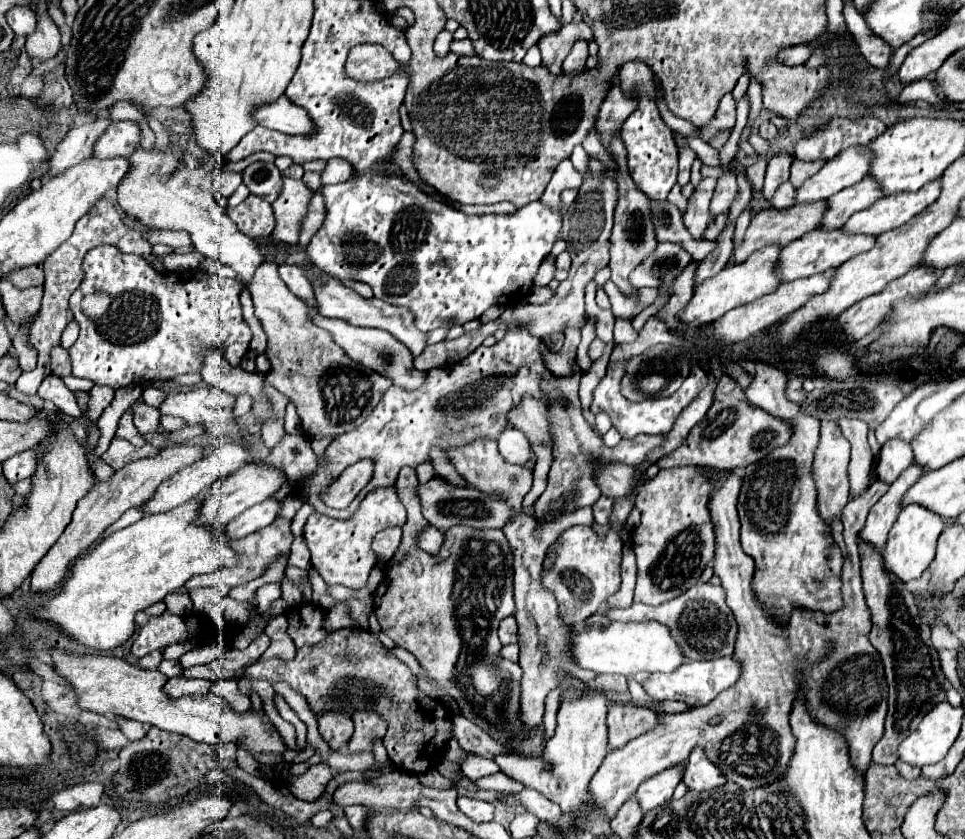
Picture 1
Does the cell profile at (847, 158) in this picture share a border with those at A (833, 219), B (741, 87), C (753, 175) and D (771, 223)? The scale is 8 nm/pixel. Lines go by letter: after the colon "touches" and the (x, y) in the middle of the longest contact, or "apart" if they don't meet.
A: touches (845, 188)
B: apart
C: apart
D: touches (810, 203)

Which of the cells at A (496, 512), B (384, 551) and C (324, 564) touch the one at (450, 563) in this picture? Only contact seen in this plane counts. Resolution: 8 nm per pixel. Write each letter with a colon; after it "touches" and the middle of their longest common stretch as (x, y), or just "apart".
A: touches (471, 527)
B: touches (399, 545)
C: touches (403, 505)

